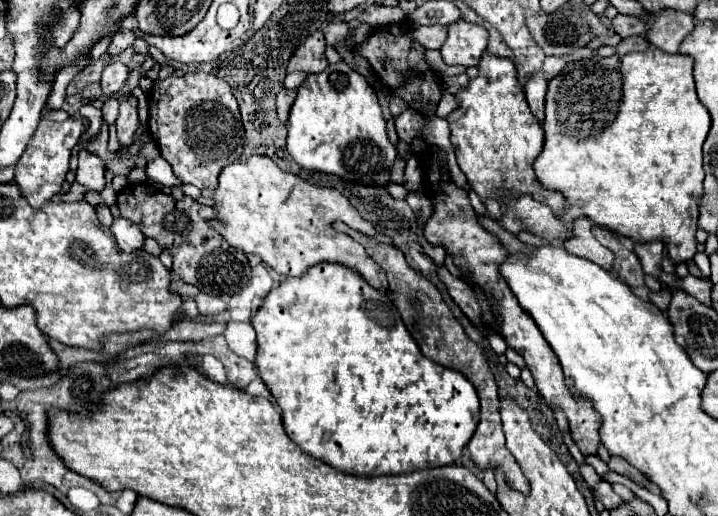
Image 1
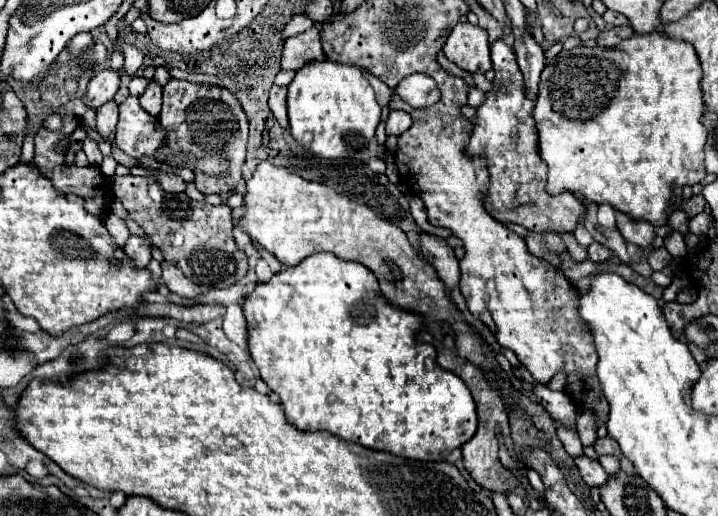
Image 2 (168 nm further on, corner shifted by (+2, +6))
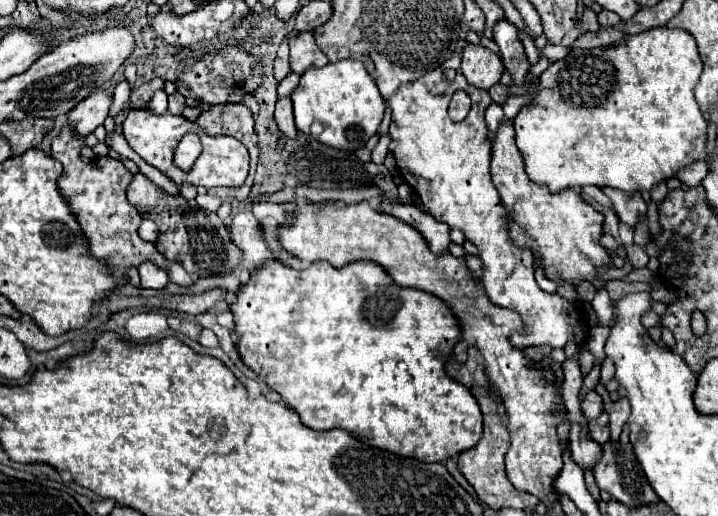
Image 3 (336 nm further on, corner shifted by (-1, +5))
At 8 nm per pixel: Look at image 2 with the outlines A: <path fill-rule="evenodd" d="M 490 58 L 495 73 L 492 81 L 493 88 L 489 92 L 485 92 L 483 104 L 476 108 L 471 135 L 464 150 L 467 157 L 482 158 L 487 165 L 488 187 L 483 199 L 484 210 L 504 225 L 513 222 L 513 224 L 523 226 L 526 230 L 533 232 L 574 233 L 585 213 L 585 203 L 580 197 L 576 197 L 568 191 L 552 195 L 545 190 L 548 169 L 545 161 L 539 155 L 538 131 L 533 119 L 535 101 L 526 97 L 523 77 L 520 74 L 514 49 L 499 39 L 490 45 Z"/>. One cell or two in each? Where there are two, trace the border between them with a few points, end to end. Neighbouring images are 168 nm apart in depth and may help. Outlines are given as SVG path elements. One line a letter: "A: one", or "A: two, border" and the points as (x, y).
A: one

